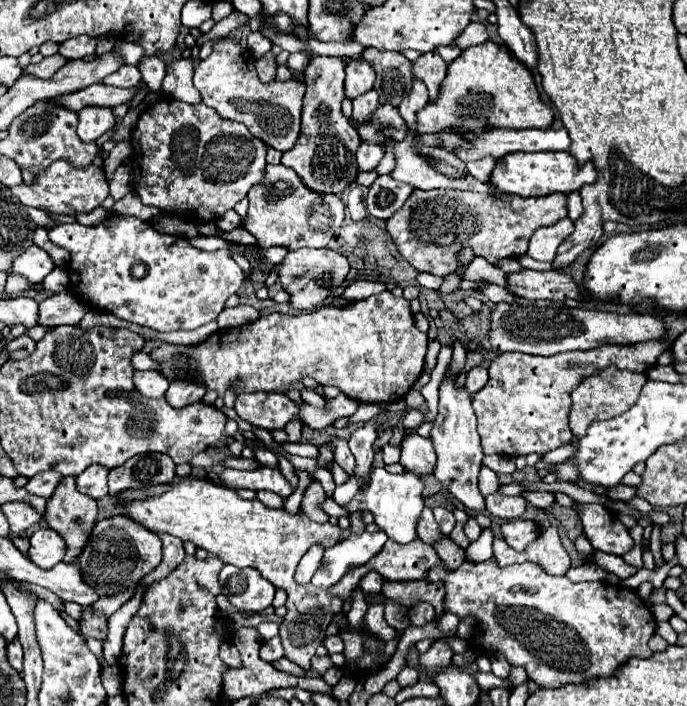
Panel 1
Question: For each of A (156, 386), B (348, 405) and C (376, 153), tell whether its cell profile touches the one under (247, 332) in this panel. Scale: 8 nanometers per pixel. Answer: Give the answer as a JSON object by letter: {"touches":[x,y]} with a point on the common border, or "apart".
{"A":{"touches":[163,375]},"B":{"touches":[350,397]},"C":"apart"}

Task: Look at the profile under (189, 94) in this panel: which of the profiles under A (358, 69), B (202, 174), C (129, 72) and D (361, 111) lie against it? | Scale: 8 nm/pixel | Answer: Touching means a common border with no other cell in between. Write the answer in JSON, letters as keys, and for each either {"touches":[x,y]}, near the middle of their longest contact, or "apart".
{"A":"apart","B":{"touches":[180,100]},"C":"apart","D":"apart"}

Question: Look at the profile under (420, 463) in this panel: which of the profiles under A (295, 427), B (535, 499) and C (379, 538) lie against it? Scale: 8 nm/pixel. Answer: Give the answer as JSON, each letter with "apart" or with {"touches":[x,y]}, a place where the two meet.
{"A":"apart","B":"apart","C":"apart"}

